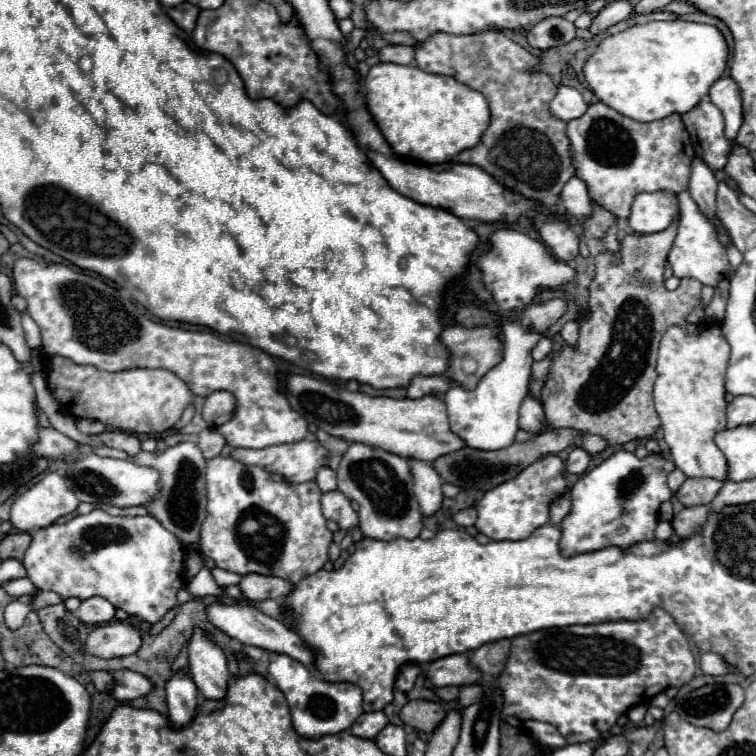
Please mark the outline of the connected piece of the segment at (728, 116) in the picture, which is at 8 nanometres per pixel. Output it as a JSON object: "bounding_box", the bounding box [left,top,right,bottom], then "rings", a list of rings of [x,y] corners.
{"bounding_box":[709,76,743,140],"rings":[[[731,76],[719,78],[709,90],[711,102],[723,112],[725,116],[725,136],[735,140],[741,124],[743,124],[743,110],[741,110],[741,90]]]}

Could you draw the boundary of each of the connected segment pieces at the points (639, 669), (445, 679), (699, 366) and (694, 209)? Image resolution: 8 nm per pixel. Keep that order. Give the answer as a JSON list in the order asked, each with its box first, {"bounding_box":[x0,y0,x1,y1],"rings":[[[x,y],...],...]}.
[{"bounding_box":[499,608,697,744],"rings":[[[655,608],[647,620],[639,622],[601,622],[587,626],[567,626],[537,630],[511,640],[511,654],[507,666],[499,678],[499,686],[505,696],[503,714],[519,720],[541,720],[553,724],[569,744],[595,740],[601,732],[607,732],[619,716],[627,714],[637,704],[649,704],[649,700],[669,686],[687,684],[697,666],[689,650],[685,634],[675,620]]]},{"bounding_box":[425,654,479,686],"rings":[[[451,654],[439,660],[433,660],[425,666],[425,678],[433,686],[465,686],[479,680],[479,672],[471,668],[467,654]]]},{"bounding_box":[653,324,731,478],"rings":[[[719,324],[703,326],[697,334],[689,334],[681,326],[669,326],[659,344],[653,402],[661,418],[661,430],[669,446],[669,454],[677,468],[689,478],[727,478],[727,462],[723,452],[715,446],[713,436],[727,424],[725,370],[729,350],[731,348],[725,336],[721,336]]]},{"bounding_box":[667,192,731,286],"rings":[[[681,192],[677,198],[679,198],[681,220],[679,220],[679,228],[677,228],[677,238],[675,238],[673,248],[669,252],[669,258],[667,258],[671,268],[673,268],[673,274],[677,278],[685,278],[687,276],[687,278],[695,278],[695,280],[699,280],[703,284],[717,286],[717,282],[721,278],[731,274],[725,246],[719,242],[715,226],[709,222],[709,218],[703,216],[703,212],[699,210],[699,206],[691,198],[691,194],[689,192]]]}]

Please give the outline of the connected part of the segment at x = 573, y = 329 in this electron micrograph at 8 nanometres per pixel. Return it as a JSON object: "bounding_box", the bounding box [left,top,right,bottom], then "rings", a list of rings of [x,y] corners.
{"bounding_box":[561,322,577,348],"rings":[[[567,322],[565,326],[563,326],[563,330],[561,330],[561,336],[563,336],[563,340],[565,340],[565,346],[569,346],[569,348],[575,348],[577,346],[577,322]]]}

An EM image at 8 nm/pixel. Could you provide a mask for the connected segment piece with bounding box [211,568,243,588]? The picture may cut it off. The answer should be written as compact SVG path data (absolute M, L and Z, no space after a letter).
M213 568L211 570L213 572L213 576L215 576L215 580L217 580L217 584L219 586L231 586L231 584L239 584L241 582L241 574L235 574L235 572L225 572L225 570L221 570L221 568Z

